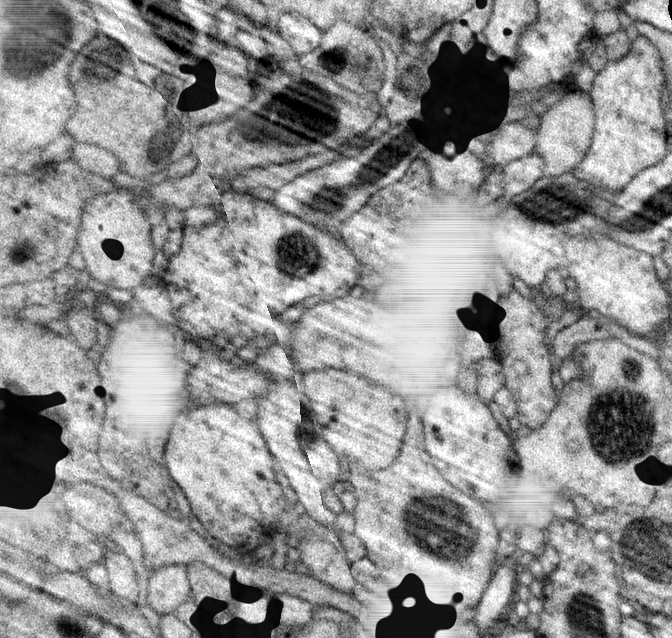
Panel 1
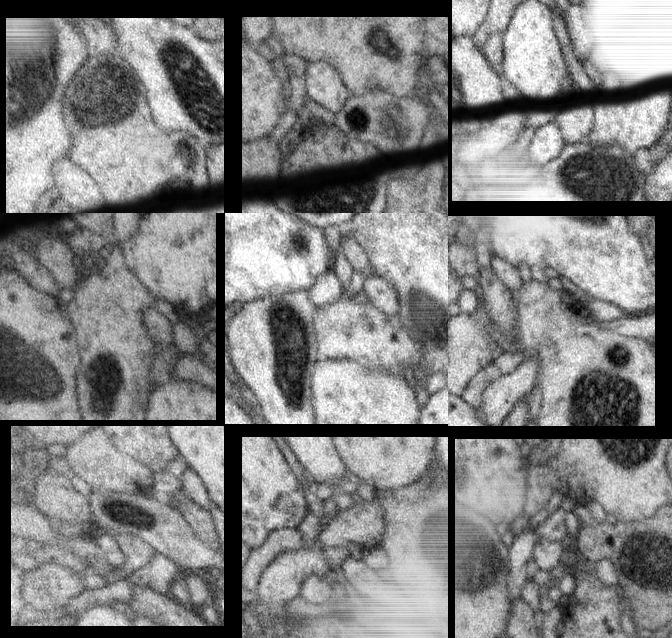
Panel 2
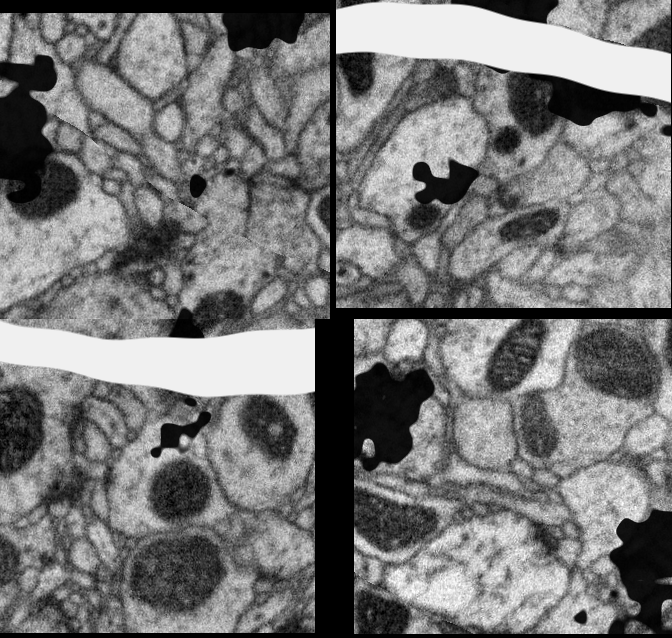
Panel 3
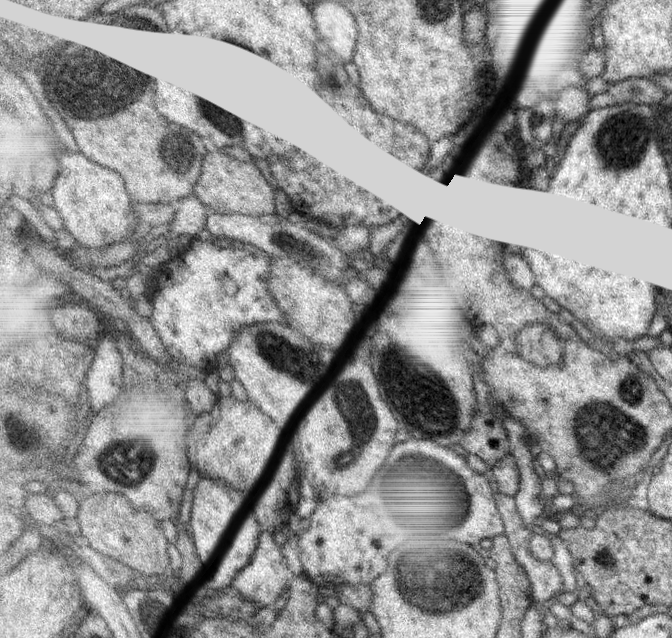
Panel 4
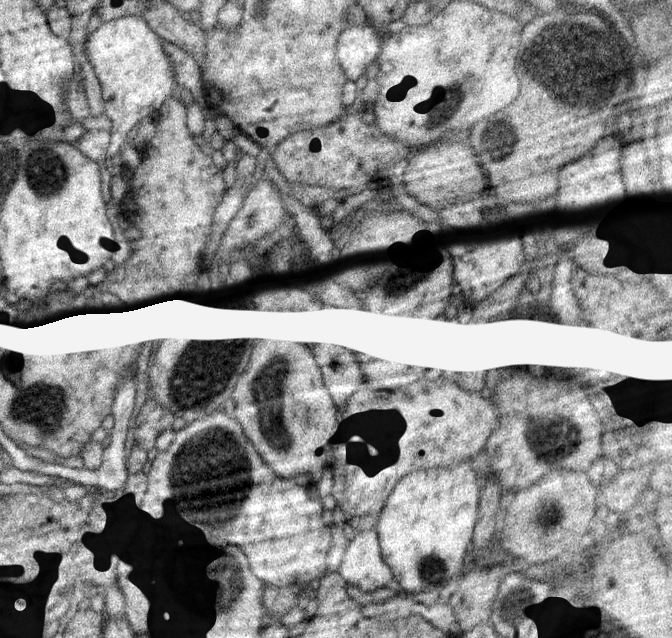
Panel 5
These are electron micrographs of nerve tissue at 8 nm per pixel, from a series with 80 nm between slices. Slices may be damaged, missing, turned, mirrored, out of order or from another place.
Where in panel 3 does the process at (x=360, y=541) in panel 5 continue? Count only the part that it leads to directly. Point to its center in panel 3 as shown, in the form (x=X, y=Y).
(x=372, y=251)

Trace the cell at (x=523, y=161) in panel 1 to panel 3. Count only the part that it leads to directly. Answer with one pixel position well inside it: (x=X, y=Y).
(x=92, y=152)

